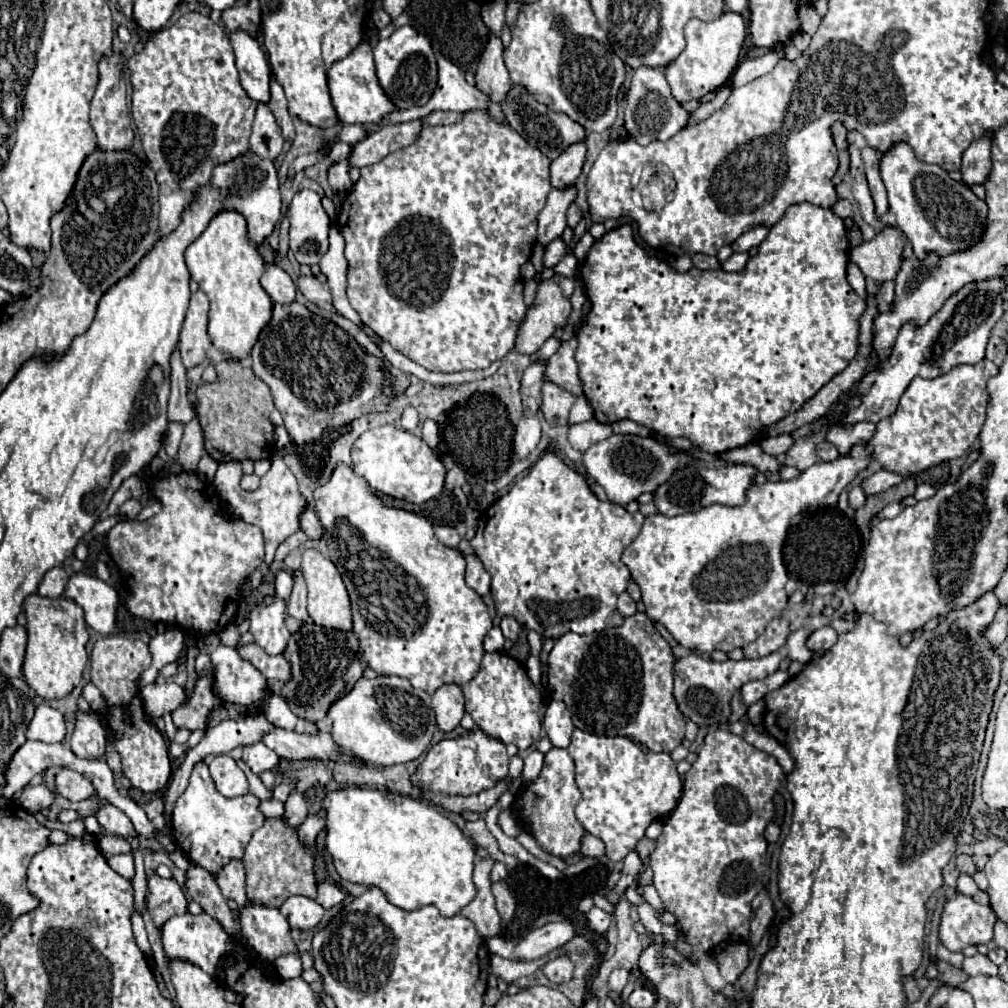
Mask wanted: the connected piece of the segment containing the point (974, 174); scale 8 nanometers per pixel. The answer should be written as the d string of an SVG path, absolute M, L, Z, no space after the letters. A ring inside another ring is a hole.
M982 136L974 140L962 156L962 180L964 184L982 184L990 174L990 138Z

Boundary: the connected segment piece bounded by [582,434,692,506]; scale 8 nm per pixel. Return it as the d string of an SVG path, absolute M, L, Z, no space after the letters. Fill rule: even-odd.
M612 434L610 438L592 444L584 452L584 466L588 474L606 490L606 496L610 502L626 506L628 502L636 500L642 492L654 492L660 484L664 484L674 470L678 470L682 464L690 462L692 456L688 452L670 452L664 444L656 442L654 438L640 438L640 436L624 436L624 434Z

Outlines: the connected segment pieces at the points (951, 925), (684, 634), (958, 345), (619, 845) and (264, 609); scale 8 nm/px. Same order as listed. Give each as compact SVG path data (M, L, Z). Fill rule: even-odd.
M958 894L954 900L948 900L942 912L942 922L940 922L940 940L948 950L962 952L966 946L974 944L986 944L992 940L992 928L994 928L994 912L990 906L982 906L974 902L972 898Z
M858 442L850 448L850 452L846 456L838 456L836 460L832 462L818 462L814 466L810 466L808 470L800 472L798 478L792 478L792 480L768 480L764 484L754 484L750 486L748 494L746 494L746 504L744 506L722 506L722 504L712 504L708 508L702 508L700 512L694 512L694 514L682 514L682 516L674 516L674 518L668 518L664 514L654 514L654 516L648 516L644 520L644 526L642 526L642 532L636 536L636 540L624 550L622 554L622 562L628 566L630 574L632 574L632 580L640 586L642 590L642 602L646 606L646 614L654 620L654 622L660 622L672 636L676 642L680 642L684 648L690 648L694 652L700 652L700 654L710 654L714 650L722 650L722 652L730 652L734 648L744 648L746 644L754 642L766 628L766 624L780 616L782 610L786 608L788 604L788 594L784 590L784 584L788 580L788 572L786 572L786 566L784 566L784 558L782 558L782 546L784 546L784 540L786 540L786 532L788 532L788 526L790 526L790 520L792 516L804 512L804 510L816 510L816 508L824 508L824 506L836 506L838 504L838 496L842 490L846 490L846 486L862 472L868 468L872 460L872 450L870 450L870 444L868 442Z
M990 278L982 282L972 282L952 294L944 306L928 320L926 326L916 328L912 324L902 326L892 356L882 362L874 372L866 374L856 388L846 394L862 394L862 404L852 408L840 422L880 422L886 416L896 412L898 400L912 382L912 378L938 378L962 364L978 364L984 360L984 350L990 338L992 326L1002 316L1002 290L1004 284L1000 278Z
M576 728L568 752L576 762L576 784L582 792L576 818L586 832L604 842L606 856L614 862L624 860L644 838L646 828L670 814L682 796L682 780L670 754L644 750L626 736L608 738Z
M272 596L270 604L256 604L250 610L250 632L254 642L268 654L282 654L286 650L290 636L284 624L286 616L286 600L278 596Z

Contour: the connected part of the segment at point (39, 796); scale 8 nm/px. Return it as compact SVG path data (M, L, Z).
M42 782L38 786L28 786L24 788L24 792L20 794L20 798L16 800L18 806L22 806L24 810L28 812L38 812L38 810L44 810L48 808L52 802L54 802L54 792Z

